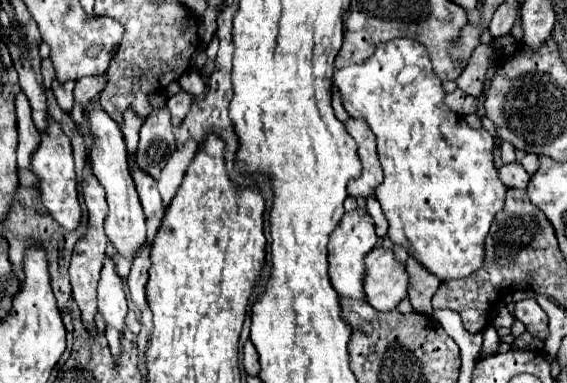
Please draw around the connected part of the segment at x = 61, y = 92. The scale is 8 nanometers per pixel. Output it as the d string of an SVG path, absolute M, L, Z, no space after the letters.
M69 81L69 83L53 83L53 93L55 93L55 97L57 97L57 103L59 103L59 107L65 111L65 113L69 113L71 109L73 109L73 83Z

